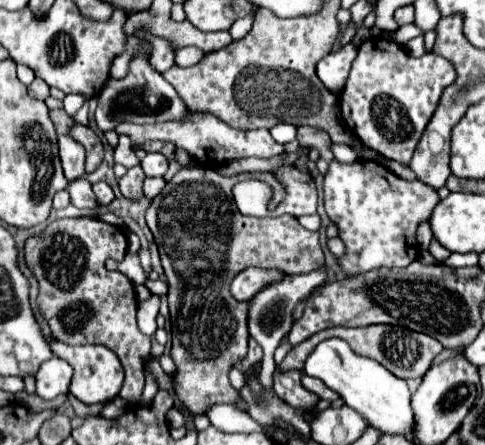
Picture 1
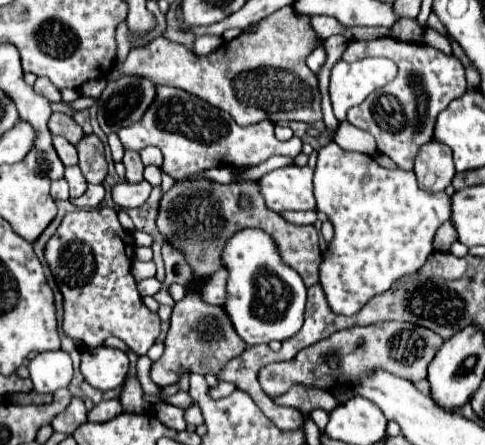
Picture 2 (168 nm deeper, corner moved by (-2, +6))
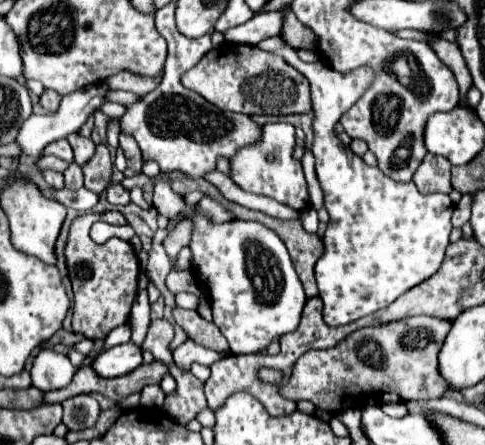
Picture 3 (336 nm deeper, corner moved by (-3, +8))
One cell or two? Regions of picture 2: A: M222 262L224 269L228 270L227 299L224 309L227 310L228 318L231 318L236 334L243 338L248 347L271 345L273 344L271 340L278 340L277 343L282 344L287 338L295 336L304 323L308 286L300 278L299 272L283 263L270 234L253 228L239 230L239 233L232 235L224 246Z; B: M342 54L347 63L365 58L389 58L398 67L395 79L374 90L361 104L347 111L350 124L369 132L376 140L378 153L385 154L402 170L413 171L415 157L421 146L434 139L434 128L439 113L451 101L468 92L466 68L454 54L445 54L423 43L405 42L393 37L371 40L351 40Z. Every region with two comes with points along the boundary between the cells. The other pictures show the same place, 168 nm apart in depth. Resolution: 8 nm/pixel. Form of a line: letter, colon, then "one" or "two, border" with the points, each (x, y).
A: one
B: one

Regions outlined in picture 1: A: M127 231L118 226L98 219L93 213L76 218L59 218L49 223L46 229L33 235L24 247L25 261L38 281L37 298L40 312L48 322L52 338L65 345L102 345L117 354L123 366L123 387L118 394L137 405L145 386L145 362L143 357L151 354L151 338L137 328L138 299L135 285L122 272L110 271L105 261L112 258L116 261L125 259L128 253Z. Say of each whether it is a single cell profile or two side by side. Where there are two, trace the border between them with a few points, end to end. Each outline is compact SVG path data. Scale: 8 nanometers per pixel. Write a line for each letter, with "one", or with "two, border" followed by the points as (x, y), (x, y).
A: one

